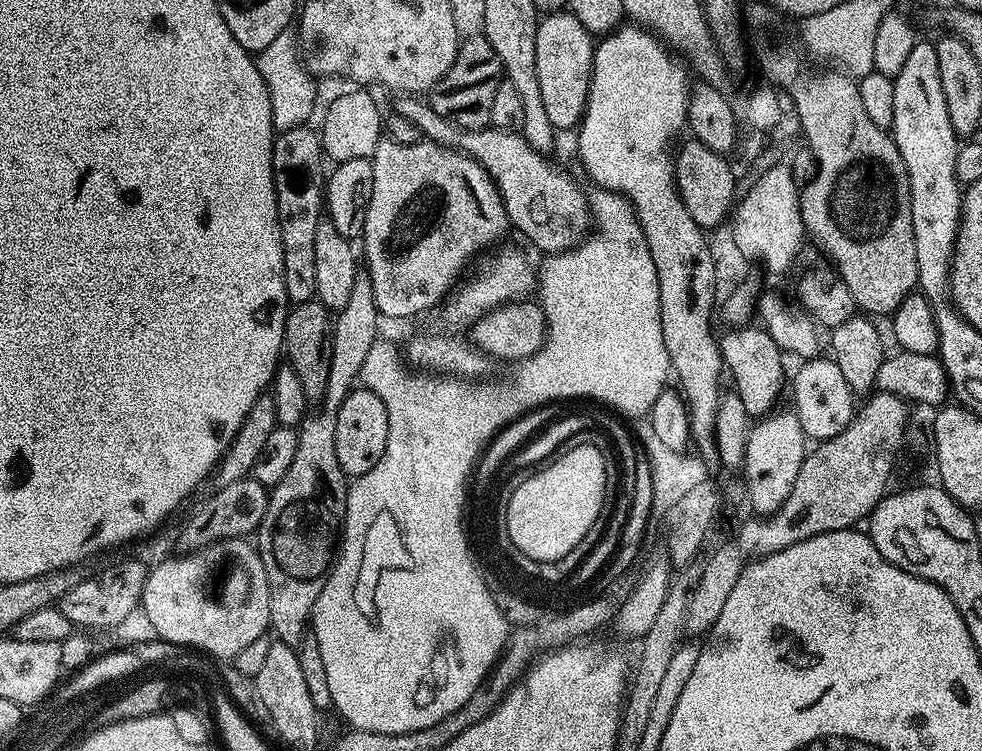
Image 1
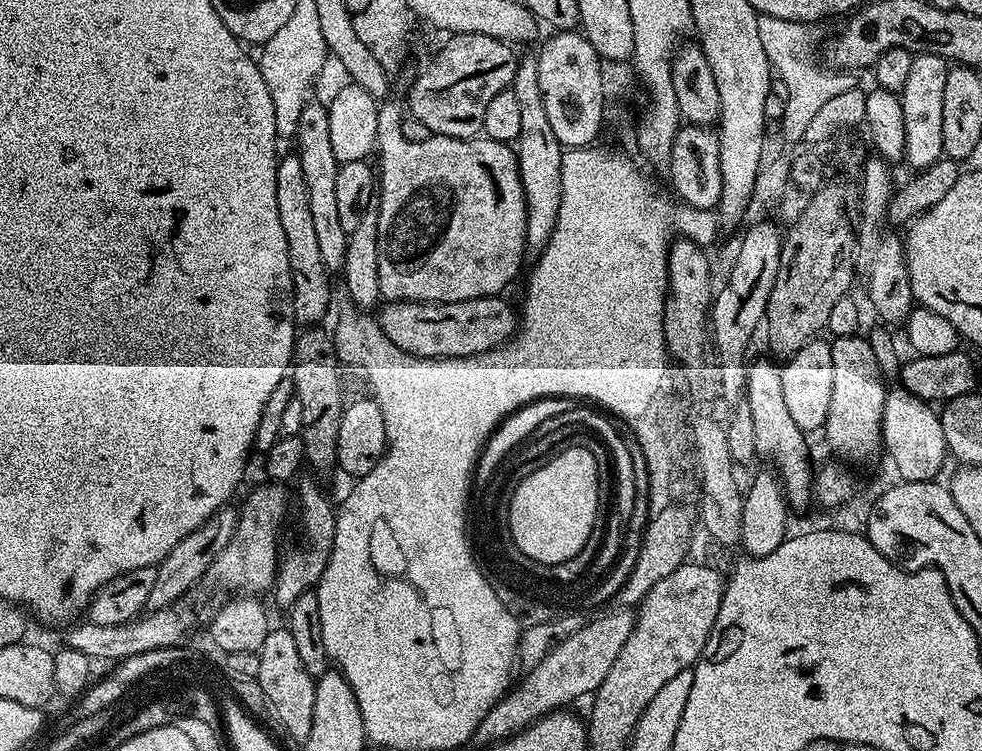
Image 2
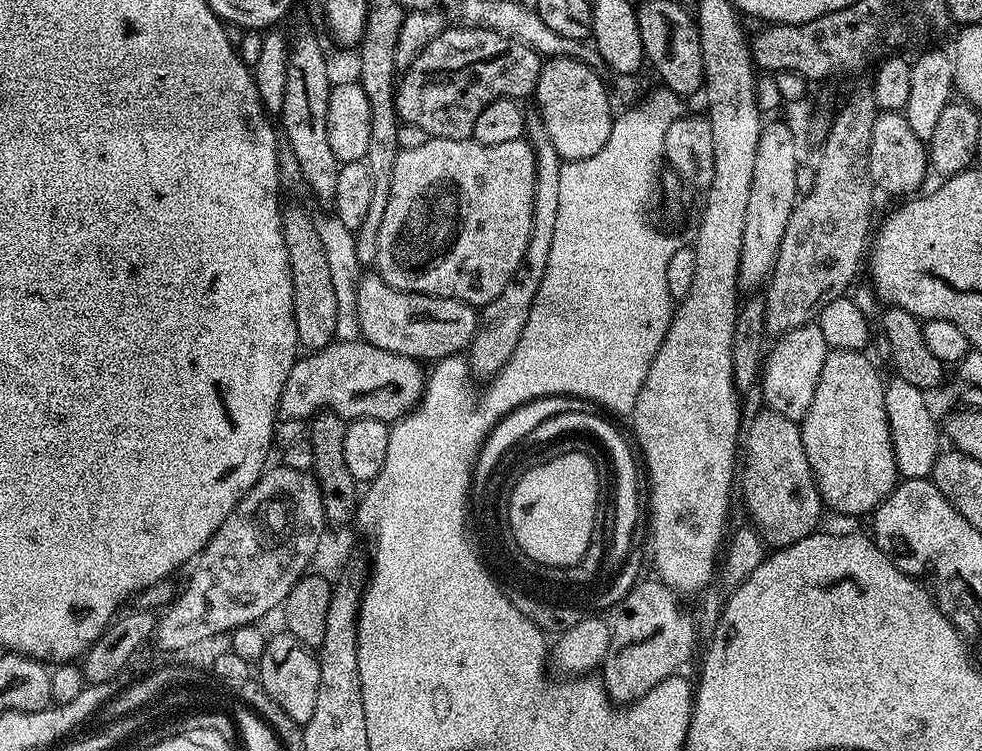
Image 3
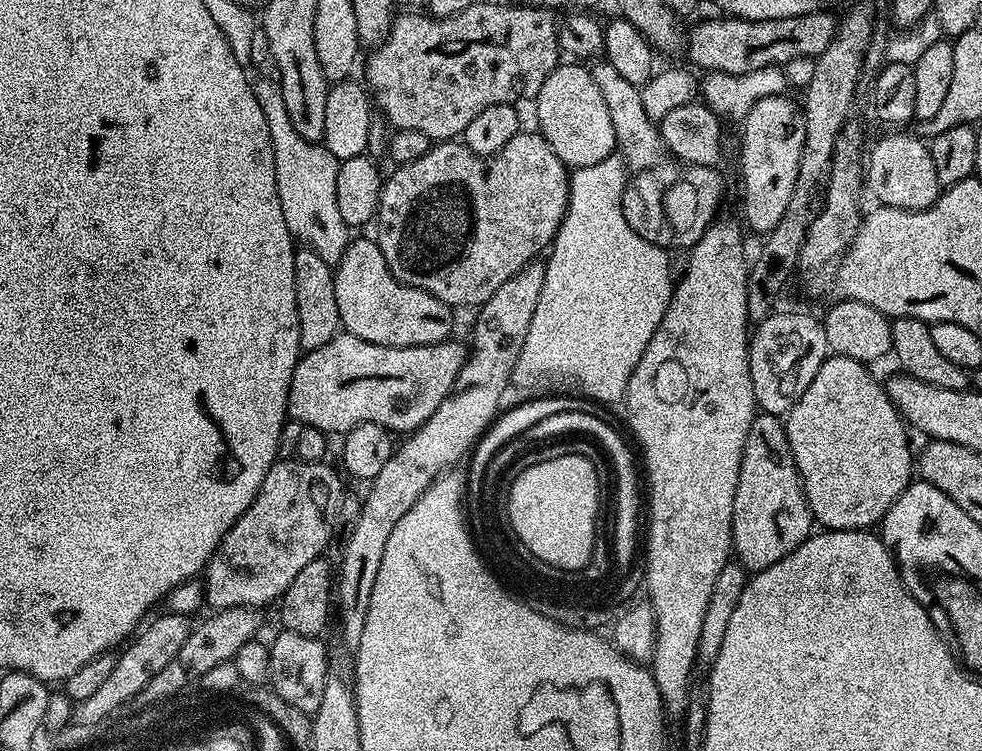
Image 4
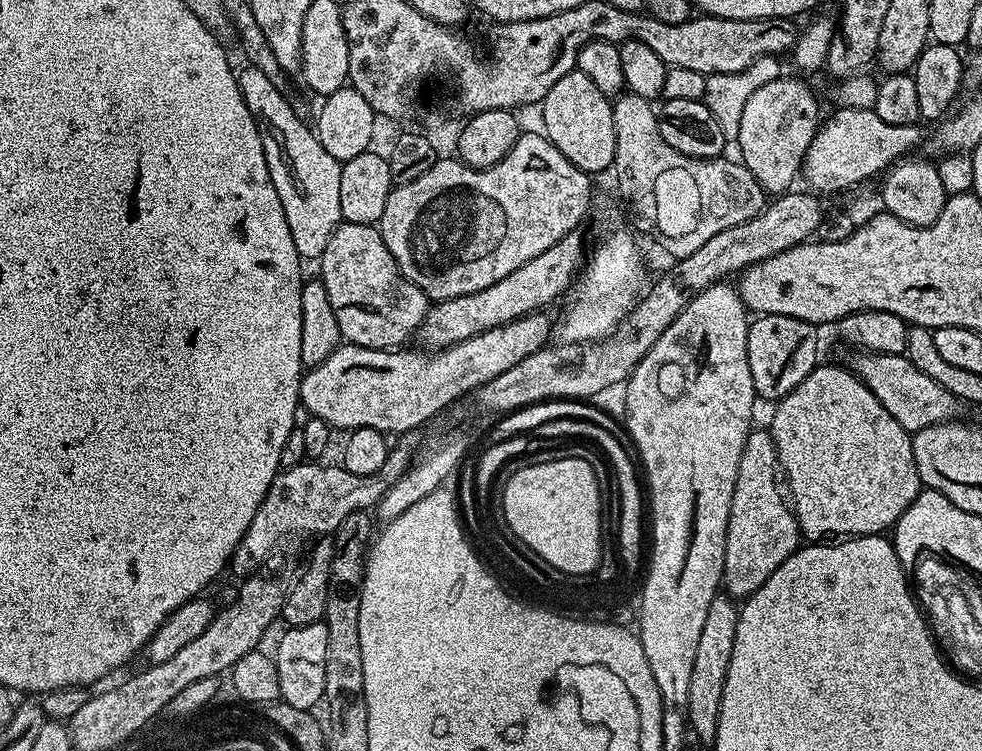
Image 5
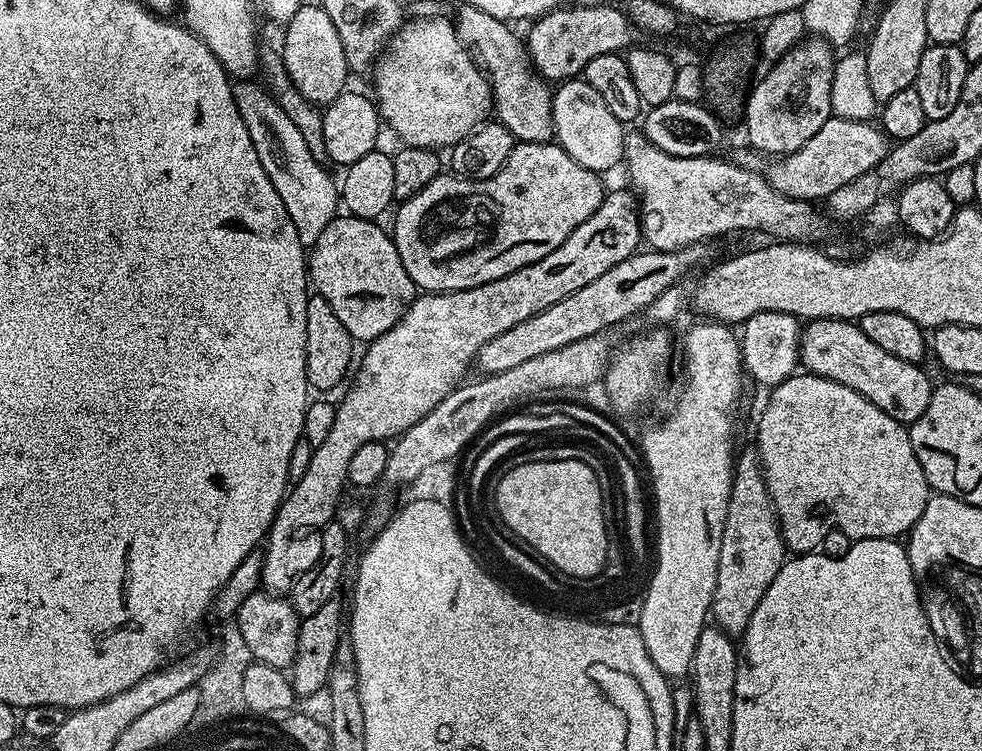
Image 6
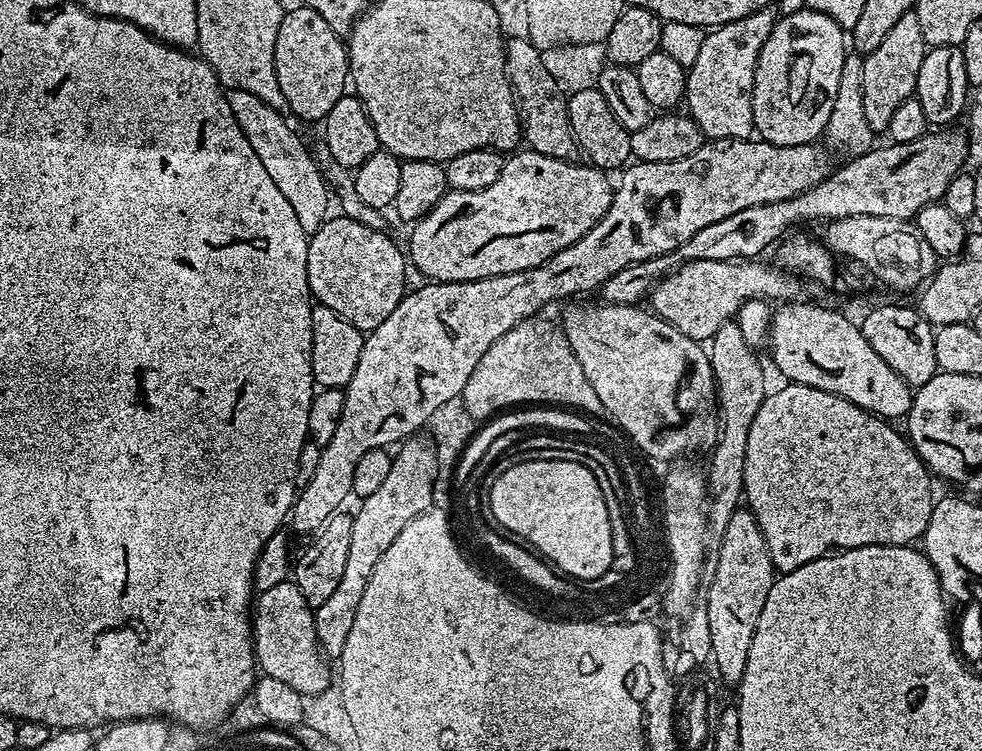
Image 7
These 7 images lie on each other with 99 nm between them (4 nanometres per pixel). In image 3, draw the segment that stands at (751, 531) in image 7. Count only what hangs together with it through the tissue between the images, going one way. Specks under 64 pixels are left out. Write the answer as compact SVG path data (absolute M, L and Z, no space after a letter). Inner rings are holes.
M763 410L752 421L747 421L746 435L742 440L742 483L745 488L744 502L747 519L760 533L765 545L773 549L789 548L794 542L811 536L821 527L820 512L825 511L824 501L820 499L820 491L810 468L810 458L806 458L806 446L802 446L802 434L797 421L783 417L771 410Z

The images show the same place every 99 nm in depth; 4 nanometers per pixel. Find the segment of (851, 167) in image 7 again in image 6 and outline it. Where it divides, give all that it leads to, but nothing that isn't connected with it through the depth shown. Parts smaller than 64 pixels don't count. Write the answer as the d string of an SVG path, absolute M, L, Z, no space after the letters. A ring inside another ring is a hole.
M703 243L678 248L675 252L638 250L630 258L618 262L618 266L610 266L606 274L601 274L594 278L594 282L582 286L582 290L574 290L574 294L562 298L562 302L554 302L554 306L534 314L534 318L526 318L526 322L510 326L506 334L490 338L490 342L482 346L475 363L478 368L480 364L484 376L493 376L499 372L514 370L514 366L522 366L522 362L530 362L530 358L538 358L538 354L570 346L570 342L590 338L599 332L608 332L615 324L620 324L631 316L639 317L645 308L651 306L654 298L662 294L662 290L681 283L691 268L696 268L703 262L708 256L708 248L709 245Z

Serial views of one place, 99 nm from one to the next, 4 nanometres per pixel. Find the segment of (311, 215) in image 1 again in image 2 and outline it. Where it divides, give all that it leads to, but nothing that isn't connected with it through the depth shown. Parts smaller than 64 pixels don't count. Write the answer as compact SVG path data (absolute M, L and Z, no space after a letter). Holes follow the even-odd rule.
M295 154L281 155L276 161L276 185L278 193L278 219L286 234L286 250L290 254L290 274L294 278L294 314L297 325L316 326L332 304L333 277L322 262L318 251L314 221L310 211L310 197L306 191L306 177L302 174L302 162Z

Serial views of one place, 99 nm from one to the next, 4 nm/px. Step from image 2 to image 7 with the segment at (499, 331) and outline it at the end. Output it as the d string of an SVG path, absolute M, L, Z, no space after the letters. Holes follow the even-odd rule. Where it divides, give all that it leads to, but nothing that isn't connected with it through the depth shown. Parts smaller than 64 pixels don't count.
M336 214L325 220L324 225L308 237L306 274L313 297L319 303L330 306L334 314L346 318L346 322L350 322L359 332L365 334L382 326L382 322L386 322L387 316L393 312L394 306L398 306L398 302L406 291L406 285L404 285L405 253L401 245L399 248L386 233L387 231L378 228L362 226L362 222L354 222L354 218L349 216Z

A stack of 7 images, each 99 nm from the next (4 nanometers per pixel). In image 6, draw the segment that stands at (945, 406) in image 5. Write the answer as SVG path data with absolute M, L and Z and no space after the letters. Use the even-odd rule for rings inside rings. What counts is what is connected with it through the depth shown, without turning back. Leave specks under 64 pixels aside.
M810 320L803 325L800 333L800 355L799 363L802 365L805 373L813 376L821 376L822 378L830 378L834 382L842 382L842 386L850 386L850 390L858 390L858 394L862 394L862 398L866 398L870 402L874 402L874 406L878 406L878 410L882 410L886 414L890 414L890 418L894 418L898 423L910 426L921 416L926 410L926 406L930 406L930 398L934 387L933 381L928 381L928 376L923 372L920 364L911 364L902 358L894 358L894 354L886 354L886 350L882 350L882 346L878 346L875 342L870 342L870 338L866 338L866 334L860 329L859 323L850 320Z

